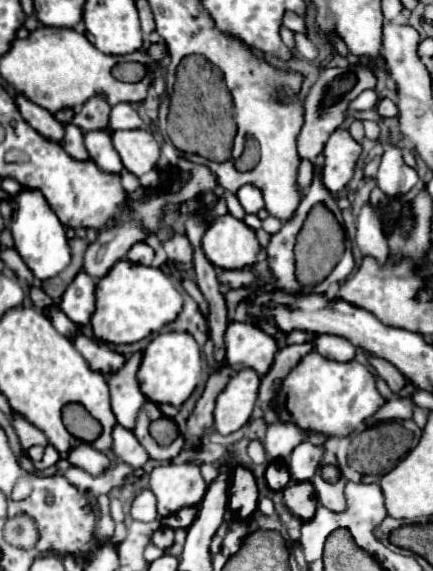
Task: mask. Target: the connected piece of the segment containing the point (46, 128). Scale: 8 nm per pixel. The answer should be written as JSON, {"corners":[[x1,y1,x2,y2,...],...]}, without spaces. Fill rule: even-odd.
{"corners":[[18,94,16,96,16,106,22,114,22,118,34,128,38,130,42,136,54,140,54,142,60,142,62,140,62,134,64,134,64,126,54,118,54,114,50,114,46,108,30,102,24,94]]}

